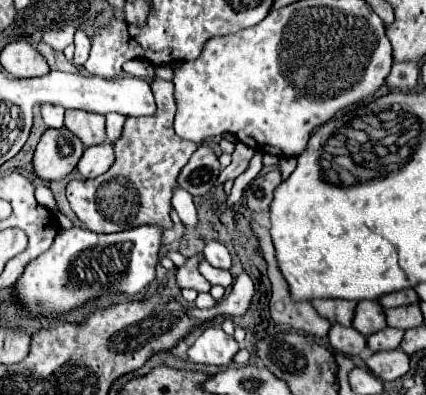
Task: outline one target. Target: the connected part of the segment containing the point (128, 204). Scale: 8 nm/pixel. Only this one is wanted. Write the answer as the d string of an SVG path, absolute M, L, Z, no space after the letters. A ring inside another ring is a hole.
M154 78L152 86L160 86L160 89L153 89L156 112L152 116L126 120L122 138L114 142L116 164L112 164L104 176L92 180L72 180L66 188L66 196L76 218L92 232L122 232L148 222L156 222L164 230L172 226L170 198L176 188L176 176L188 164L198 144L182 140L174 132L174 84L170 80Z

